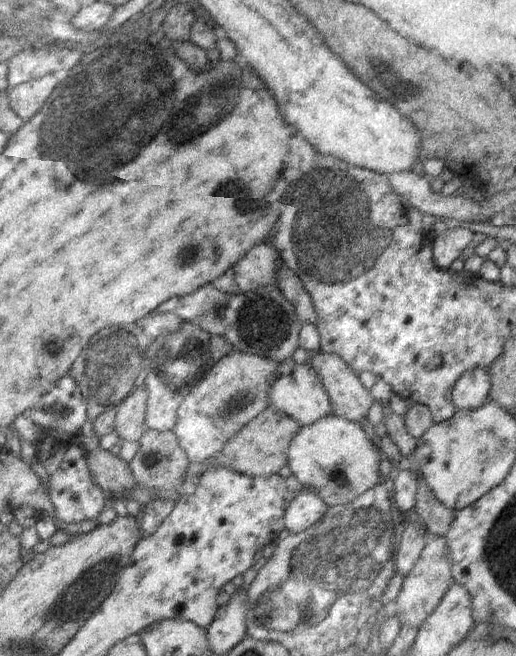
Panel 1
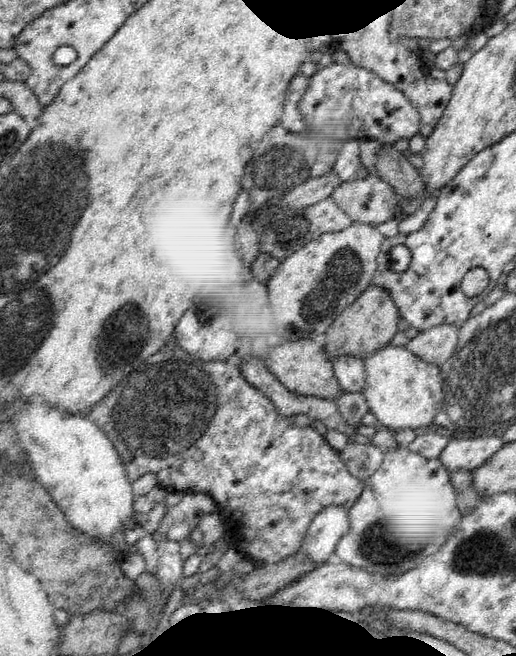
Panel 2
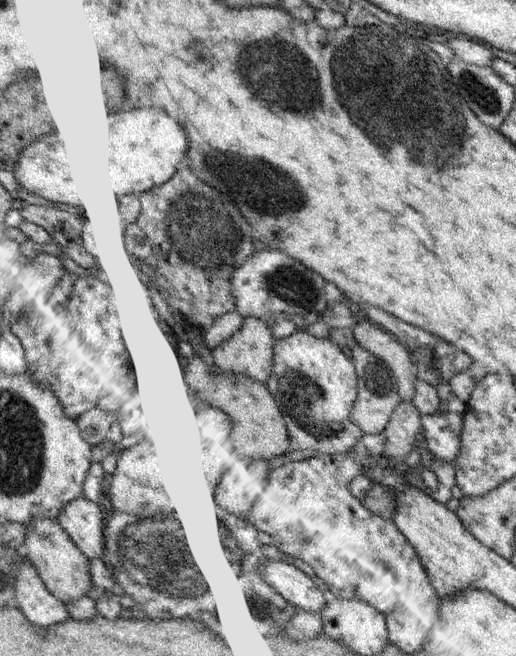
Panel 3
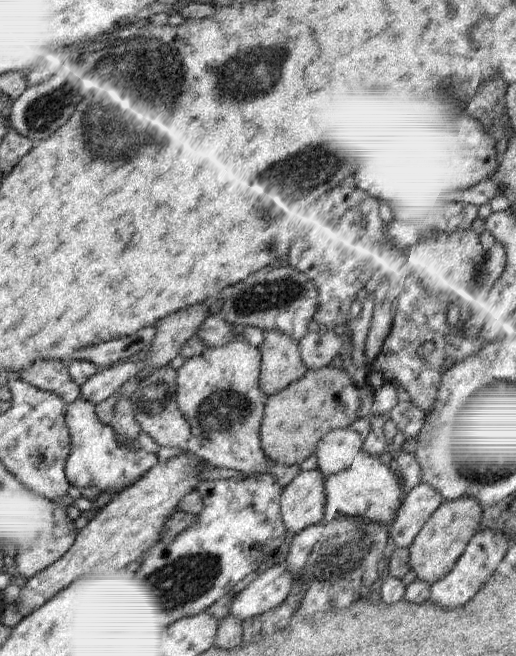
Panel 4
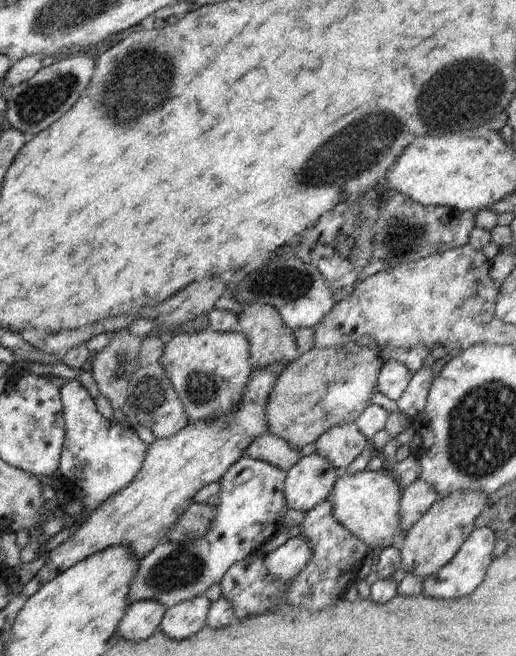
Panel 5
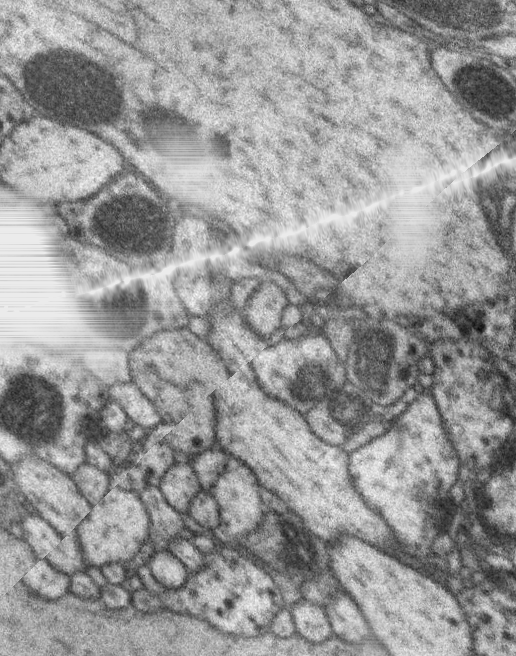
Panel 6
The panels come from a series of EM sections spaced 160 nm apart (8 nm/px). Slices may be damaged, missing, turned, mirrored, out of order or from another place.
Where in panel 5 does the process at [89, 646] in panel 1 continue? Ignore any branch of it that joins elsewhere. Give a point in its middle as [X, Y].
[252, 506]

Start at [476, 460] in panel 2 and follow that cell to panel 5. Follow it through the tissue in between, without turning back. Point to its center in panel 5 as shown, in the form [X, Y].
[416, 500]

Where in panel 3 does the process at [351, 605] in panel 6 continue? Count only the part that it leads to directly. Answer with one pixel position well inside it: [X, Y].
[402, 630]

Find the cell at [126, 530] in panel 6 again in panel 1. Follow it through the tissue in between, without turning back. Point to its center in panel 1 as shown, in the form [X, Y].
[333, 457]

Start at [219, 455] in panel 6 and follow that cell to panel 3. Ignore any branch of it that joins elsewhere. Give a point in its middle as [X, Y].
[311, 383]

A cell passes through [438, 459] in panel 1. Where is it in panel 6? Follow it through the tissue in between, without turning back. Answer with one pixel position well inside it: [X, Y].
[28, 401]

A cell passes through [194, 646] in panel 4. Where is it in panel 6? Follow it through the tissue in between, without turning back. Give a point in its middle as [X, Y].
[310, 622]

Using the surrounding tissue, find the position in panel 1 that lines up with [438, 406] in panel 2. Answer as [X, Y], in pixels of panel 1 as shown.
[365, 502]

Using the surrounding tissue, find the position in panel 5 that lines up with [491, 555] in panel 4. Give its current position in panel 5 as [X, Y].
[481, 559]

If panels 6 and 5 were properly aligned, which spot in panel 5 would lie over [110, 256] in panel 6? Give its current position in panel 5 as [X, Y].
[422, 266]

